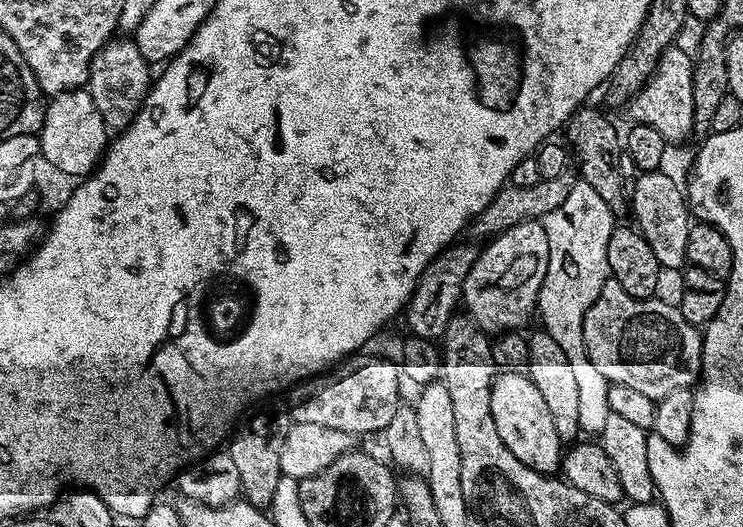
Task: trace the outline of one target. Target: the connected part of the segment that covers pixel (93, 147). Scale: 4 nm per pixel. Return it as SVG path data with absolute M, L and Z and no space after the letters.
M79 88L51 97L38 133L41 156L61 171L83 178L95 171L110 142L110 132L87 89Z

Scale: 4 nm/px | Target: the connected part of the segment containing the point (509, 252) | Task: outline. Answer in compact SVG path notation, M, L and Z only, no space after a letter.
M526 220L491 237L477 255L462 289L462 304L472 321L489 334L523 329L540 303L542 282L550 262L550 242L539 220Z

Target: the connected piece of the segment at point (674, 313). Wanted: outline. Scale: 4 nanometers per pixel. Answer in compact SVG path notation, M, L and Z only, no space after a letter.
M611 278L602 286L594 306L586 310L582 338L590 362L598 366L609 385L630 386L654 401L670 390L692 388L700 379L702 336L697 325L686 322L679 307L655 298L634 298L622 286L616 288L616 280Z

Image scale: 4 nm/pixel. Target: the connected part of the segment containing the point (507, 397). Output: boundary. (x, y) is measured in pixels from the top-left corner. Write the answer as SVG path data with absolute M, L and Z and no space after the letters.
M501 371L497 375L490 390L490 414L494 414L494 426L498 426L506 450L510 450L522 466L530 466L530 470L545 474L560 472L562 441L558 438L558 430L554 430L554 422L538 386L534 386L527 374Z

